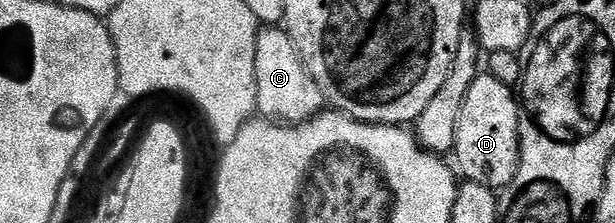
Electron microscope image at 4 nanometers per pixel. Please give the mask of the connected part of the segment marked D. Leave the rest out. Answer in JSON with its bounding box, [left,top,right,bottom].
[453,73,520,189]

